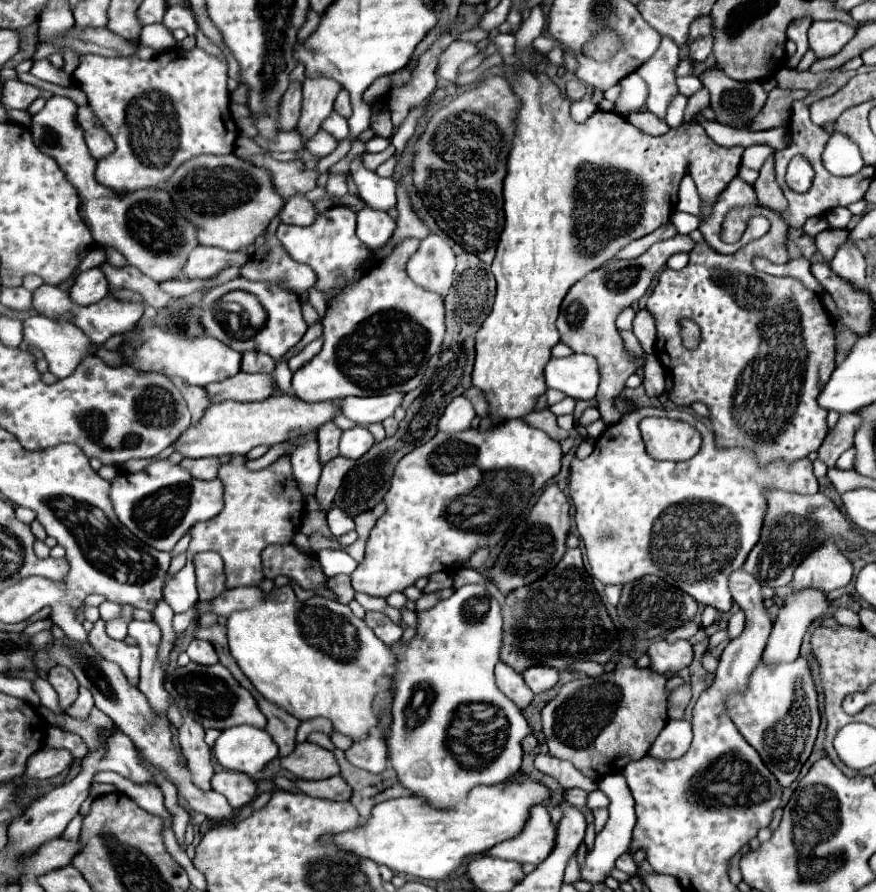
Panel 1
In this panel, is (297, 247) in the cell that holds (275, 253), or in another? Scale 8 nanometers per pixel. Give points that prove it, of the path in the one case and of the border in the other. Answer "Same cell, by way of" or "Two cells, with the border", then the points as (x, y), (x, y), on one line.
Two cells, with the border (282, 223), (276, 229), (276, 237), (282, 242), (284, 249), (286, 249), (294, 261), (309, 265), (316, 272), (318, 282), (315, 287)

